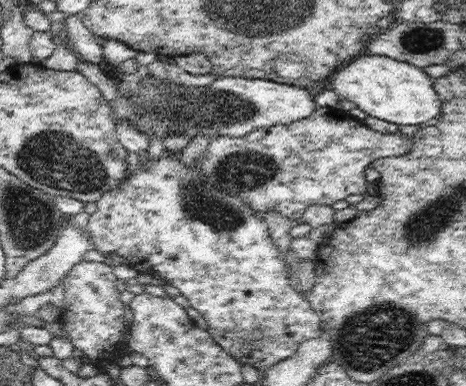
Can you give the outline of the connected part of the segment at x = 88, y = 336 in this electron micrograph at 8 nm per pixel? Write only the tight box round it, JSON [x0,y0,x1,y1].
[59,259,127,370]

